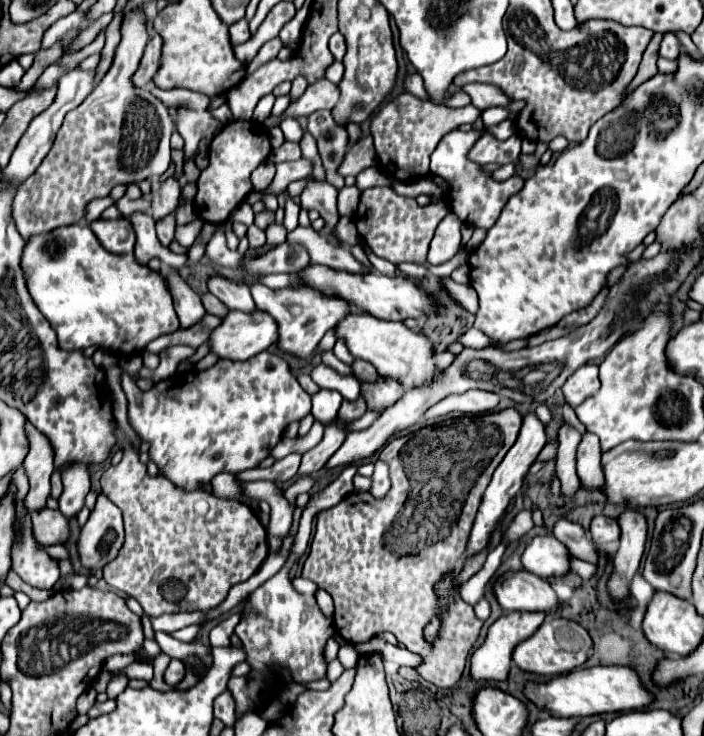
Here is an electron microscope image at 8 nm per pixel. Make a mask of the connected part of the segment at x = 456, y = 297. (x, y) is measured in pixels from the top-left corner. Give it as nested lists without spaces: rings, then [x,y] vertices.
[[[450,276],[440,278],[440,284],[442,284],[442,288],[448,292],[448,296],[450,296],[460,308],[464,308],[464,310],[470,312],[470,314],[474,314],[474,312],[478,310],[478,296],[474,294],[474,288],[472,288],[472,286],[458,284],[458,282],[454,282]]]

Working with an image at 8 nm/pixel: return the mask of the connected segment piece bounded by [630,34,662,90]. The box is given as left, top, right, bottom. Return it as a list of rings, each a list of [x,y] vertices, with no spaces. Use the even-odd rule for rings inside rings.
[[[654,34],[654,38],[650,40],[644,56],[642,56],[642,62],[638,66],[638,74],[634,76],[634,82],[630,82],[630,88],[638,88],[642,82],[646,82],[648,78],[652,78],[658,68],[656,68],[656,58],[658,58],[658,46],[660,46],[660,40],[662,40],[662,34]]]

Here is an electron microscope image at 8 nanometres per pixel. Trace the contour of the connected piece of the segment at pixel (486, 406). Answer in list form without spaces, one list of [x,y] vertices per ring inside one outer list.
[[[470,390],[458,396],[448,396],[436,406],[432,406],[425,412],[425,418],[438,418],[450,414],[477,415],[490,412],[500,402],[500,396],[494,392],[482,392],[482,390]]]

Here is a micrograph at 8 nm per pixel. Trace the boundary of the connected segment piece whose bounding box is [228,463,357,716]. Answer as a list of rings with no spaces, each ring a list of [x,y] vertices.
[[[349,464],[344,468],[338,480],[334,480],[330,486],[326,486],[318,494],[310,496],[310,502],[308,502],[306,510],[302,512],[300,528],[292,542],[286,564],[282,566],[282,570],[278,574],[274,574],[270,580],[266,580],[262,586],[258,586],[244,604],[242,620],[236,626],[236,636],[242,640],[244,652],[248,654],[248,664],[254,668],[254,672],[246,678],[230,678],[230,682],[228,682],[228,690],[232,692],[232,696],[236,700],[238,716],[250,708],[260,708],[260,704],[268,702],[270,698],[274,698],[278,694],[282,676],[280,676],[280,672],[272,670],[274,666],[290,668],[294,682],[302,682],[302,684],[310,682],[310,680],[320,680],[326,676],[326,662],[324,662],[322,650],[324,650],[328,638],[336,632],[334,622],[320,612],[314,596],[304,596],[294,590],[292,580],[290,580],[290,570],[308,546],[312,518],[318,512],[332,508],[334,504],[338,504],[344,496],[348,496],[354,490],[352,476],[356,473],[356,464]]]

